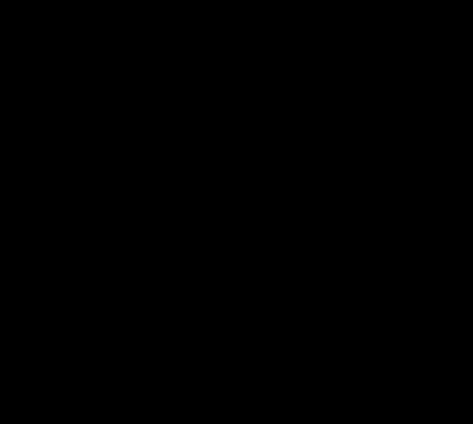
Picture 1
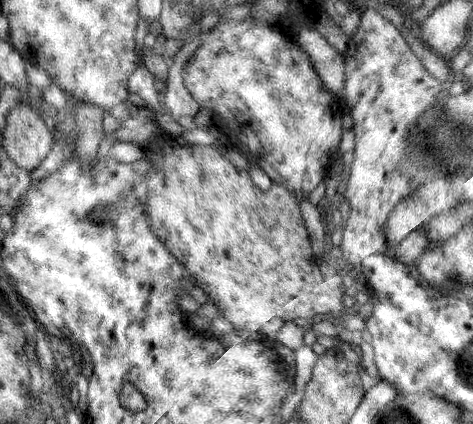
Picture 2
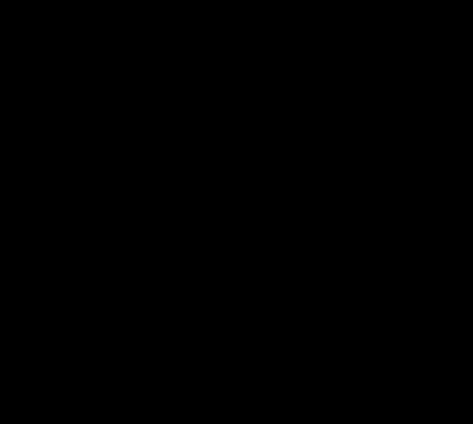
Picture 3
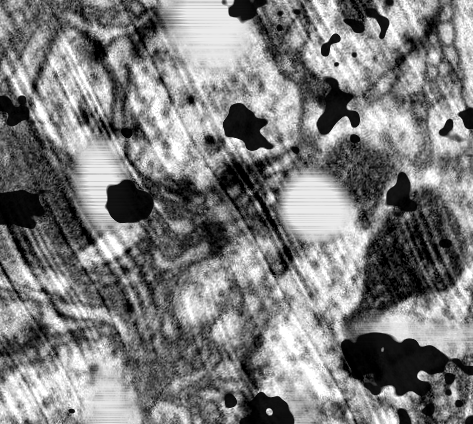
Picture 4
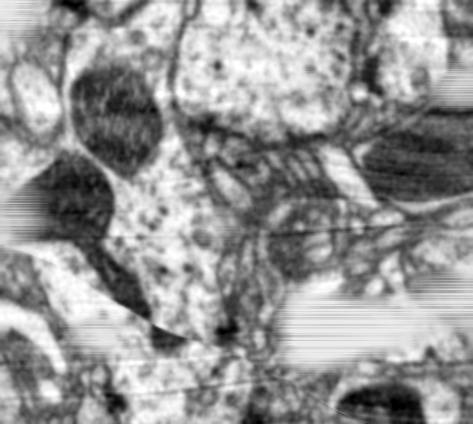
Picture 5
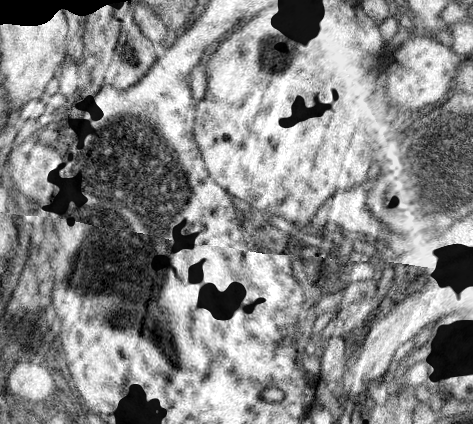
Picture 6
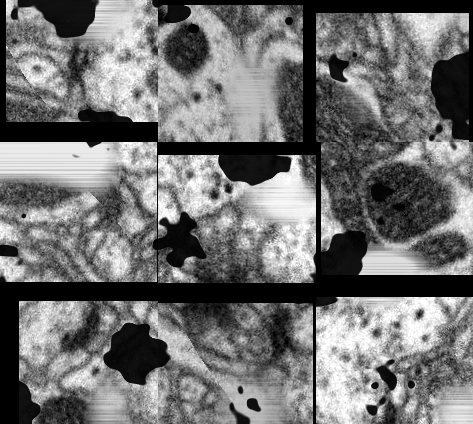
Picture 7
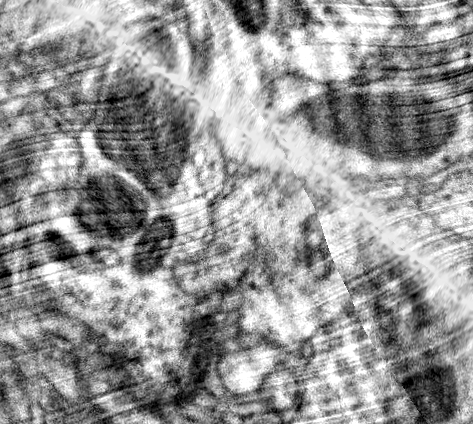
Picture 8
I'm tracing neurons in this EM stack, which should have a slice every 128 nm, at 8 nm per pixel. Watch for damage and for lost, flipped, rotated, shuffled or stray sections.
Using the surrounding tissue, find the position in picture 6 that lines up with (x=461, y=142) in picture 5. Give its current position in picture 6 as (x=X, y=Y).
(x=457, y=149)

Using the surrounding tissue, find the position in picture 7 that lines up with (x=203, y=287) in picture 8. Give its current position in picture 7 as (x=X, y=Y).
(x=303, y=313)

